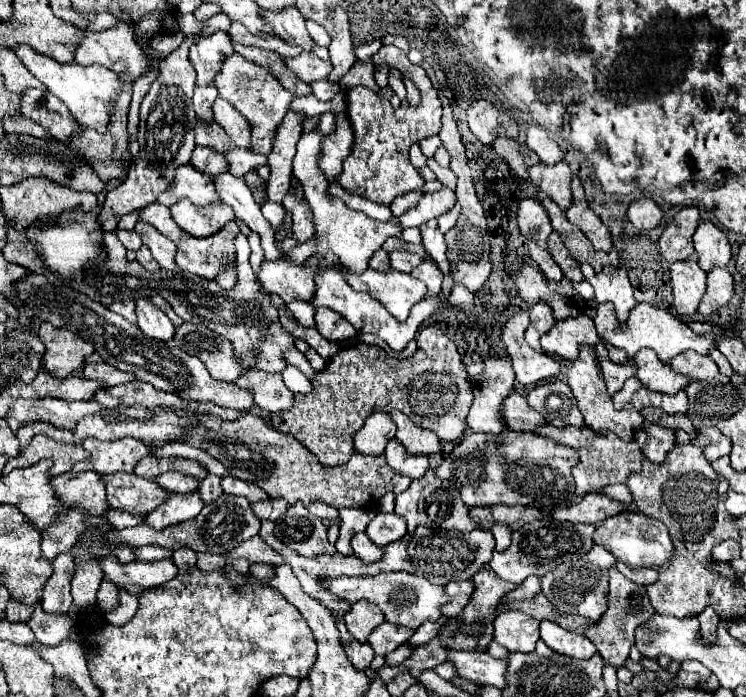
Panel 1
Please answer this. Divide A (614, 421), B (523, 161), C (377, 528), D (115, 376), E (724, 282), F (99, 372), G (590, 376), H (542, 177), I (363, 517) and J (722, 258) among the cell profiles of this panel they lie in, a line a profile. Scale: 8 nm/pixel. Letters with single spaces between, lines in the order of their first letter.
A G
B
C
D F
E
H
I
J

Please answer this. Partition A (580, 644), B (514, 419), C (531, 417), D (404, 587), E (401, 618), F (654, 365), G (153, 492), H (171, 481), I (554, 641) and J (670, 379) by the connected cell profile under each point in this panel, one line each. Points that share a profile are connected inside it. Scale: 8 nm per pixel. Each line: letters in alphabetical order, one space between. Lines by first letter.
A I
B C
D E
F J
G
H

